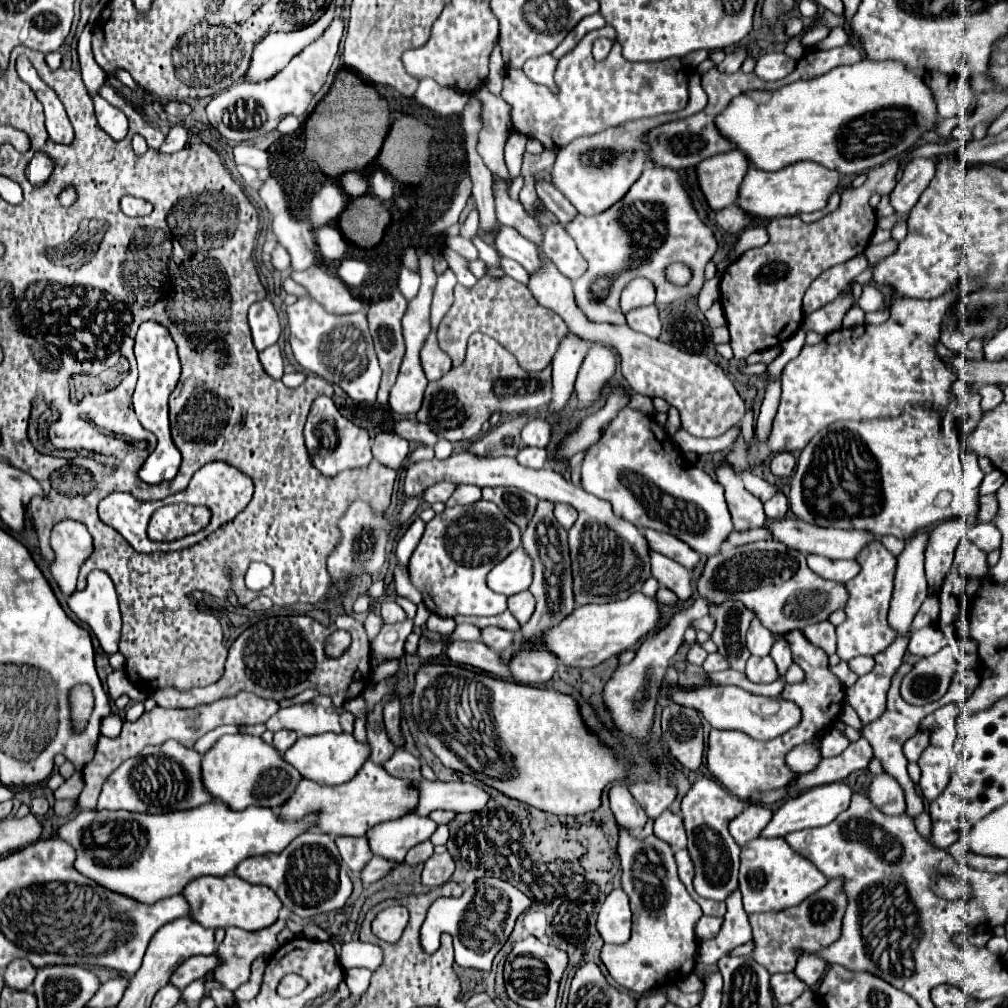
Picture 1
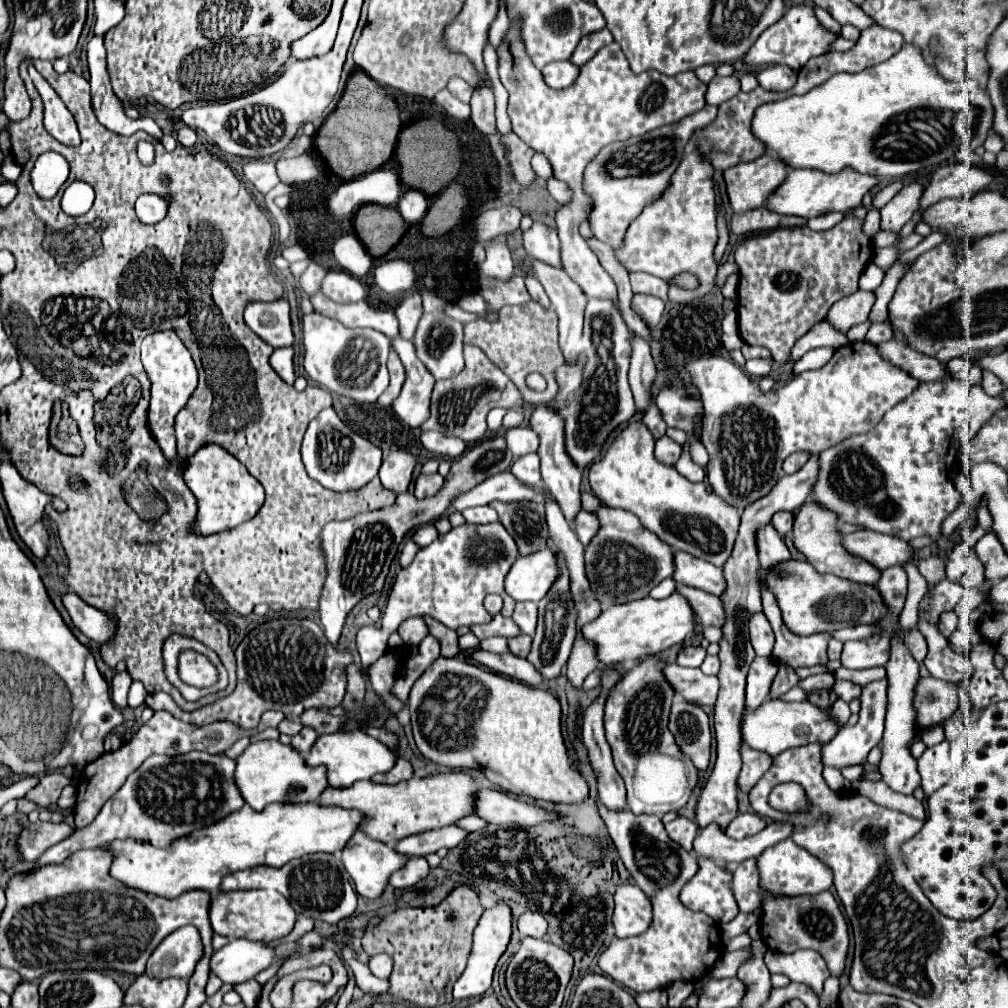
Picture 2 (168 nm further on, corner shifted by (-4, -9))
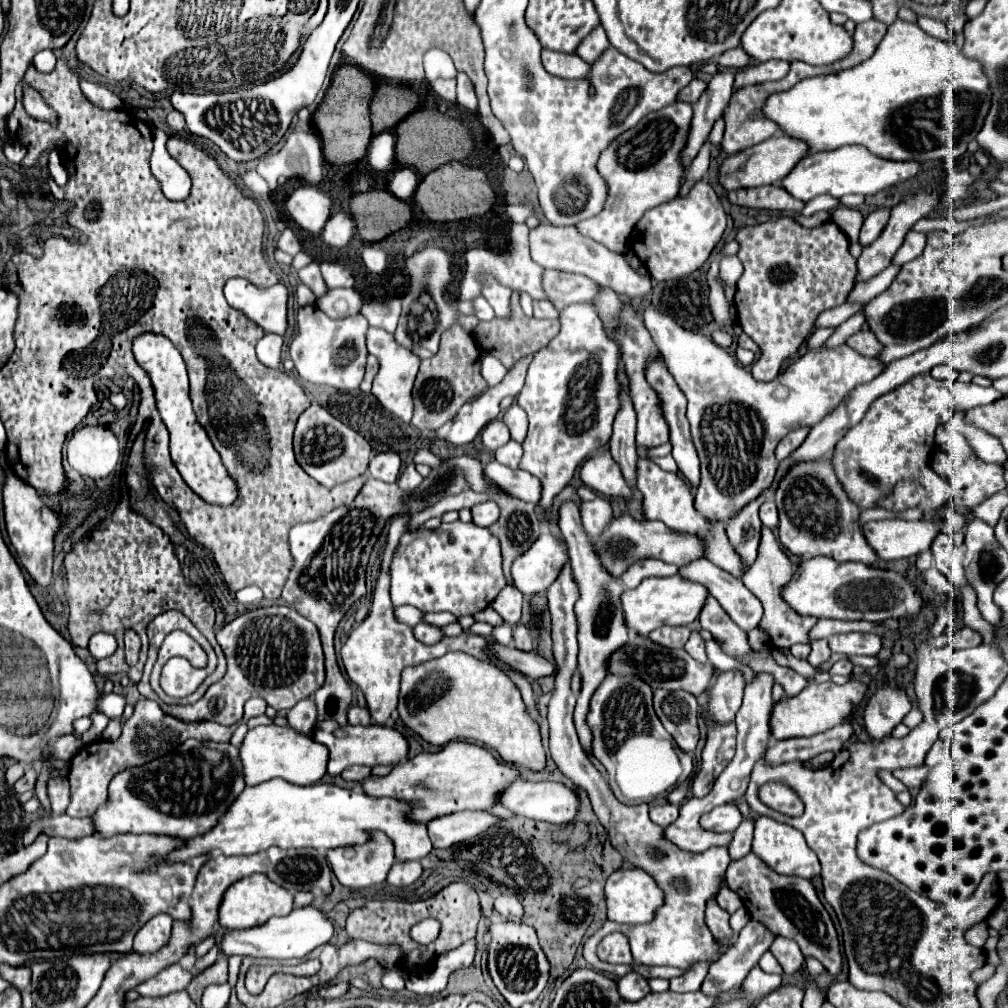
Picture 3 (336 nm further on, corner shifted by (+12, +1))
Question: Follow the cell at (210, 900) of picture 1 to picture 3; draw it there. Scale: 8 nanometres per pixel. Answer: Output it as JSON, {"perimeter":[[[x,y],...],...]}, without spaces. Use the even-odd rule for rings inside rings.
{"perimeter":[[[252,874],[238,882],[234,882],[222,898],[222,904],[218,908],[218,924],[222,928],[252,928],[256,924],[264,924],[264,920],[272,916],[286,916],[292,912],[292,894],[278,884],[272,884],[264,874]]]}

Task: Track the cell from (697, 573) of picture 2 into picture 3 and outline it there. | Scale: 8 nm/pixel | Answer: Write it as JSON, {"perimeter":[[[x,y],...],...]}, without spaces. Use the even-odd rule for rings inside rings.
{"perimeter":[[[706,558],[692,560],[690,564],[680,566],[678,574],[684,580],[692,580],[706,586],[708,592],[726,610],[726,614],[734,620],[734,624],[738,624],[744,632],[750,632],[760,622],[764,610],[760,608],[756,596],[752,596],[752,592],[744,588],[740,578],[734,578],[716,564],[710,564],[710,560]]]}

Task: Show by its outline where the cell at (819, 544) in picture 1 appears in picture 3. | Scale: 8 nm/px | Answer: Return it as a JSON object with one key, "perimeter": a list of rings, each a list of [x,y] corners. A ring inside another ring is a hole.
{"perimeter":[[[956,516],[950,522],[944,520],[918,520],[918,522],[906,522],[906,520],[878,520],[878,522],[868,522],[862,526],[862,532],[868,540],[868,544],[872,546],[872,550],[876,552],[878,558],[882,560],[900,560],[900,558],[910,558],[914,554],[920,554],[924,550],[930,548],[936,532],[948,532],[954,534],[958,530],[964,528],[966,518],[964,516]]]}

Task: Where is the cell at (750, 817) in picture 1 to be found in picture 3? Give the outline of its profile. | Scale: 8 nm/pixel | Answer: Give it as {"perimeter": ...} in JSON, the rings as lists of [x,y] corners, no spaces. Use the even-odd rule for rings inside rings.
{"perimeter":[[[724,804],[724,806],[718,806],[712,812],[704,814],[700,818],[700,824],[712,832],[734,832],[742,820],[744,818],[742,818],[740,810],[736,808],[736,804]]]}

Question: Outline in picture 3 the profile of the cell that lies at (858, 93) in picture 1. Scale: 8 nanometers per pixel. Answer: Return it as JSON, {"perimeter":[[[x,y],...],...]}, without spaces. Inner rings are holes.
{"perimeter":[[[896,20],[888,26],[884,40],[870,60],[836,74],[804,78],[786,92],[770,94],[762,106],[762,114],[772,120],[782,134],[806,142],[810,154],[856,144],[878,158],[916,160],[924,164],[932,160],[954,160],[966,152],[968,142],[974,140],[982,128],[990,108],[990,96],[980,62],[966,58],[954,44],[928,36],[916,24]]]}

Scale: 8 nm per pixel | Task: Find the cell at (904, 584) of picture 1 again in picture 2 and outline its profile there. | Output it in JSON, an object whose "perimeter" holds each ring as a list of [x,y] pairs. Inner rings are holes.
{"perimeter":[[[900,638],[892,640],[892,652],[890,662],[886,664],[886,680],[888,680],[888,708],[886,708],[886,728],[882,736],[882,760],[878,764],[878,770],[884,776],[884,782],[900,792],[900,794],[912,794],[920,786],[920,774],[916,770],[916,758],[910,752],[910,742],[918,734],[916,726],[916,708],[914,708],[914,692],[916,684],[920,680],[920,668],[918,662],[910,656],[908,648]]]}

